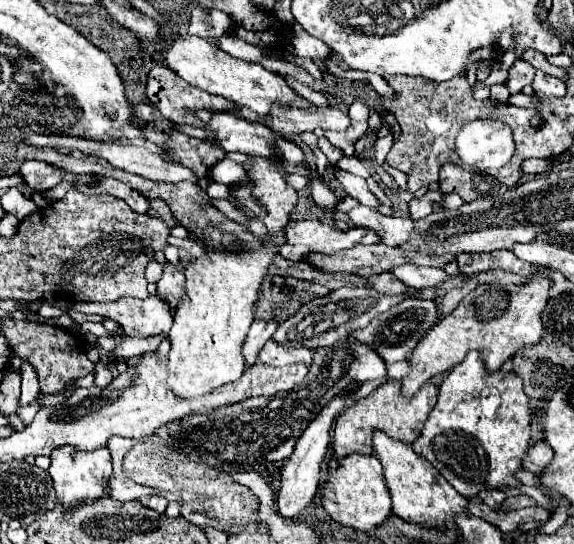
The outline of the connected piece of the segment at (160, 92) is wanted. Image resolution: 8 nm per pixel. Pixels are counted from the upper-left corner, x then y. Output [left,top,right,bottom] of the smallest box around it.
[145,63,233,127]

